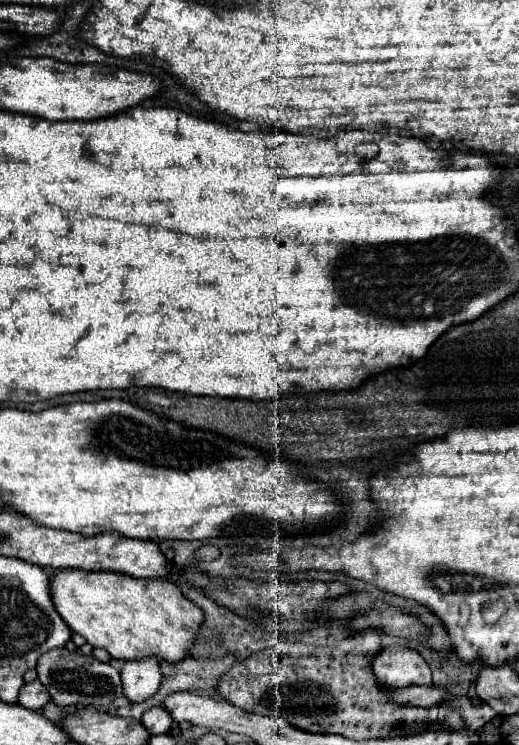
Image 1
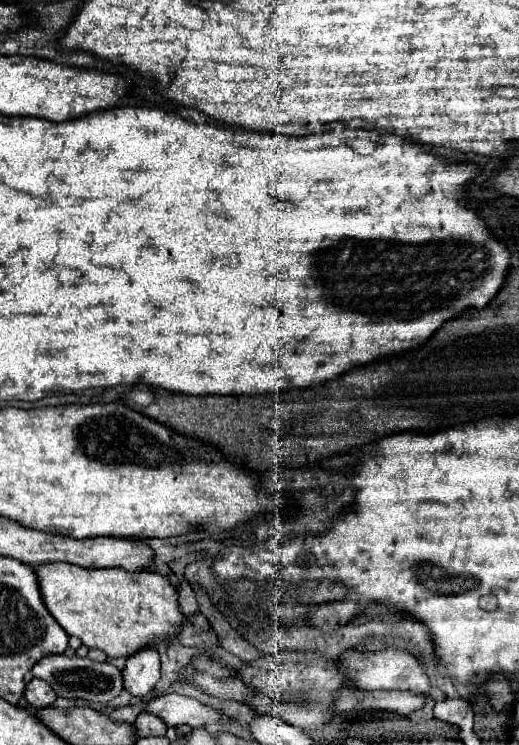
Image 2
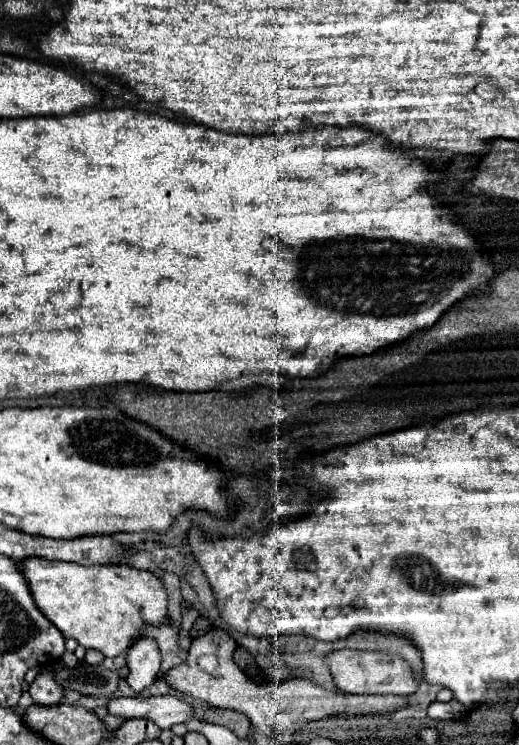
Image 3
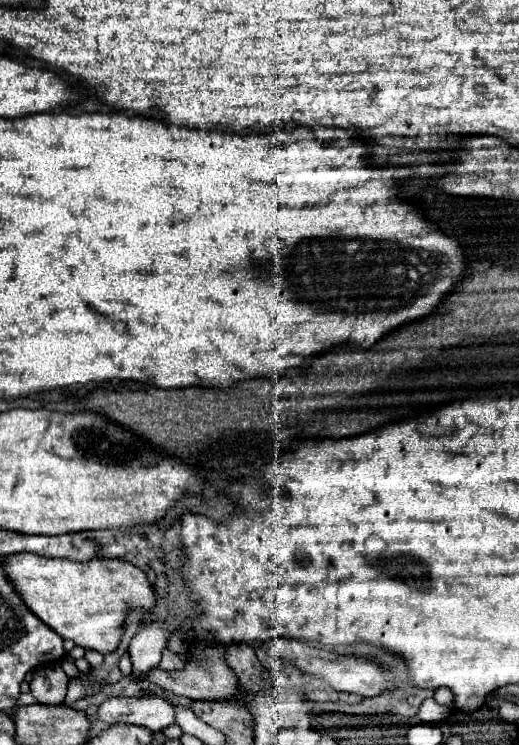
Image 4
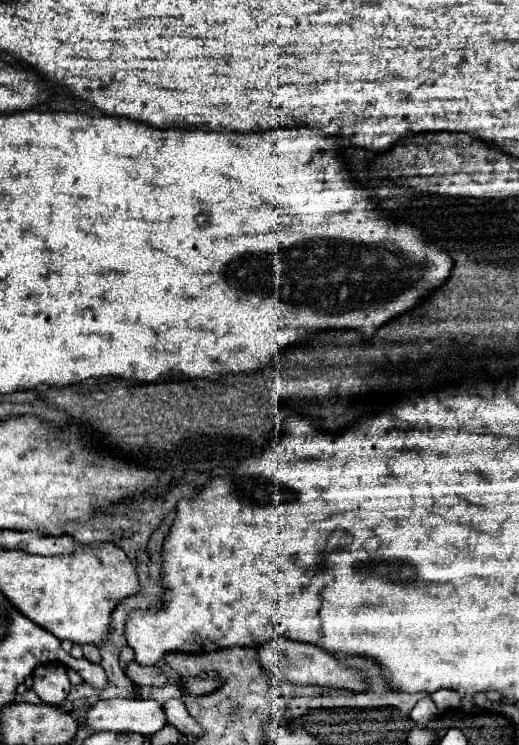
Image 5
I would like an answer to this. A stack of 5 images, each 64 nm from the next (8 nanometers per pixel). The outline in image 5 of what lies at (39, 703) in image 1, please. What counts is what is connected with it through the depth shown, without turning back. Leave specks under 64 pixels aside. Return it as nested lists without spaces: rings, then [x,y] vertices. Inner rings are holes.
[[[44,664],[34,670],[34,686],[32,690],[40,696],[44,704],[58,706],[66,700],[70,692],[70,680],[66,674],[66,666],[62,664]]]

